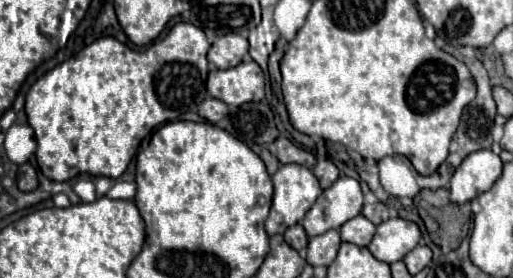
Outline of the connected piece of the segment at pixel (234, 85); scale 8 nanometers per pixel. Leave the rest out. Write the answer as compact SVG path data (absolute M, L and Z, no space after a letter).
M246 58L234 68L210 70L206 90L212 98L218 98L232 106L258 102L264 98L264 72L254 60Z

